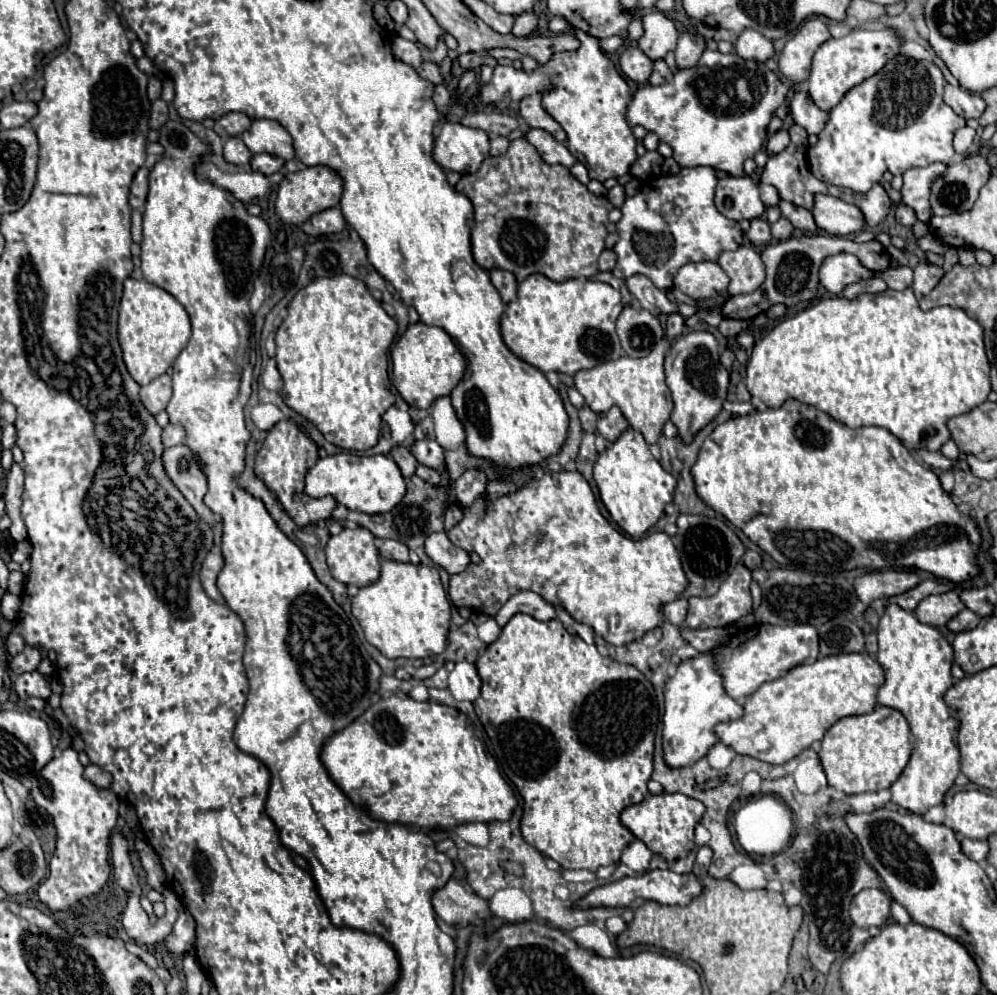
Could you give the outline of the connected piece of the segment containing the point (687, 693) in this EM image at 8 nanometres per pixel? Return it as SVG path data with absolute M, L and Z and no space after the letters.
M708 651L698 653L692 659L686 659L678 665L678 671L674 677L668 679L664 685L664 699L666 699L666 711L664 711L664 759L670 767L684 767L692 765L698 759L706 757L710 747L718 741L714 727L720 721L732 721L740 719L744 707L732 699L724 689L724 679L716 669L716 657Z

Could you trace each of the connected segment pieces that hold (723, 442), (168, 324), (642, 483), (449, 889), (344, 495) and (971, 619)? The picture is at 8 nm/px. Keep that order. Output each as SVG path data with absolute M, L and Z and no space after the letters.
M788 399L782 407L778 409L764 409L764 411L752 411L742 417L732 417L726 423L720 423L714 427L714 431L706 437L706 441L700 447L698 459L692 467L692 477L694 477L694 487L698 497L712 507L716 513L724 515L732 525L744 531L744 535L756 543L762 551L766 551L774 561L778 561L784 567L790 569L804 569L804 571L818 571L818 573L840 573L840 571L850 571L850 569L866 569L866 571L876 571L876 569L892 569L892 567L914 567L928 571L936 577L960 583L978 573L976 565L976 549L980 543L980 533L974 525L974 519L968 515L960 515L956 505L952 503L950 495L946 495L940 489L940 481L936 473L930 469L924 469L914 455L902 445L898 437L894 437L890 431L884 427L858 427L850 429L848 425L832 419L824 411L804 405L796 399Z
M128 277L124 281L124 295L120 301L118 317L118 343L122 347L128 373L138 385L146 385L152 379L166 373L168 365L180 355L190 339L190 319L186 309L164 289L140 279Z
M626 429L598 455L598 461L594 463L594 481L614 523L636 539L656 525L676 489L676 479L650 455L644 437L634 429Z
M450 879L442 889L434 891L432 907L440 919L448 925L468 925L468 923L482 923L490 917L486 899L478 897L476 893L468 893L462 883Z
M338 453L318 459L318 463L306 473L304 493L310 497L332 495L338 503L346 505L350 511L362 511L368 515L390 511L406 493L404 475L398 471L398 465L388 455L356 455L356 453Z
M964 609L964 611L960 611L960 613L948 623L948 629L954 631L954 633L960 633L960 631L974 629L978 623L980 623L980 617L978 617L974 611Z

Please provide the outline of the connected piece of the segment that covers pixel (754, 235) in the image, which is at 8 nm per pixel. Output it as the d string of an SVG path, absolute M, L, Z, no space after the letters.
M752 219L746 237L748 237L750 243L756 245L756 247L768 245L770 239L772 239L772 235L770 235L770 223L764 221L764 219Z

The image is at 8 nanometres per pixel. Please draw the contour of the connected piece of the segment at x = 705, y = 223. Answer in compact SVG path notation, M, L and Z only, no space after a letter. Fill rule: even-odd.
M684 167L676 175L666 175L660 179L654 179L650 183L644 183L640 191L626 199L622 205L622 219L618 221L618 243L614 245L614 253L618 255L618 263L614 267L614 275L620 279L626 279L630 275L646 275L658 289L668 291L672 289L672 279L676 271L686 263L698 263L698 261L716 261L722 251L734 251L742 243L742 231L740 225L732 219L726 219L716 207L714 207L714 187L718 183L718 175L712 167ZM670 201L682 209L682 215L678 221L668 223L662 217L662 205Z

